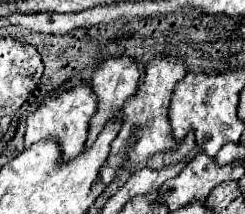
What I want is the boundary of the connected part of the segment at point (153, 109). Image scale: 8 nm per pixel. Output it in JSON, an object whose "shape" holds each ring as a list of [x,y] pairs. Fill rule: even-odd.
{"shape":[[[153,58],[145,70],[143,84],[139,86],[135,98],[127,100],[123,106],[123,126],[117,134],[117,138],[111,144],[111,152],[107,158],[107,164],[111,168],[121,168],[127,170],[129,174],[137,172],[139,168],[145,168],[147,160],[153,158],[155,154],[169,152],[177,148],[177,142],[171,136],[171,126],[169,126],[169,104],[171,104],[171,94],[175,90],[175,84],[185,76],[185,68],[181,62],[173,58]]]}

